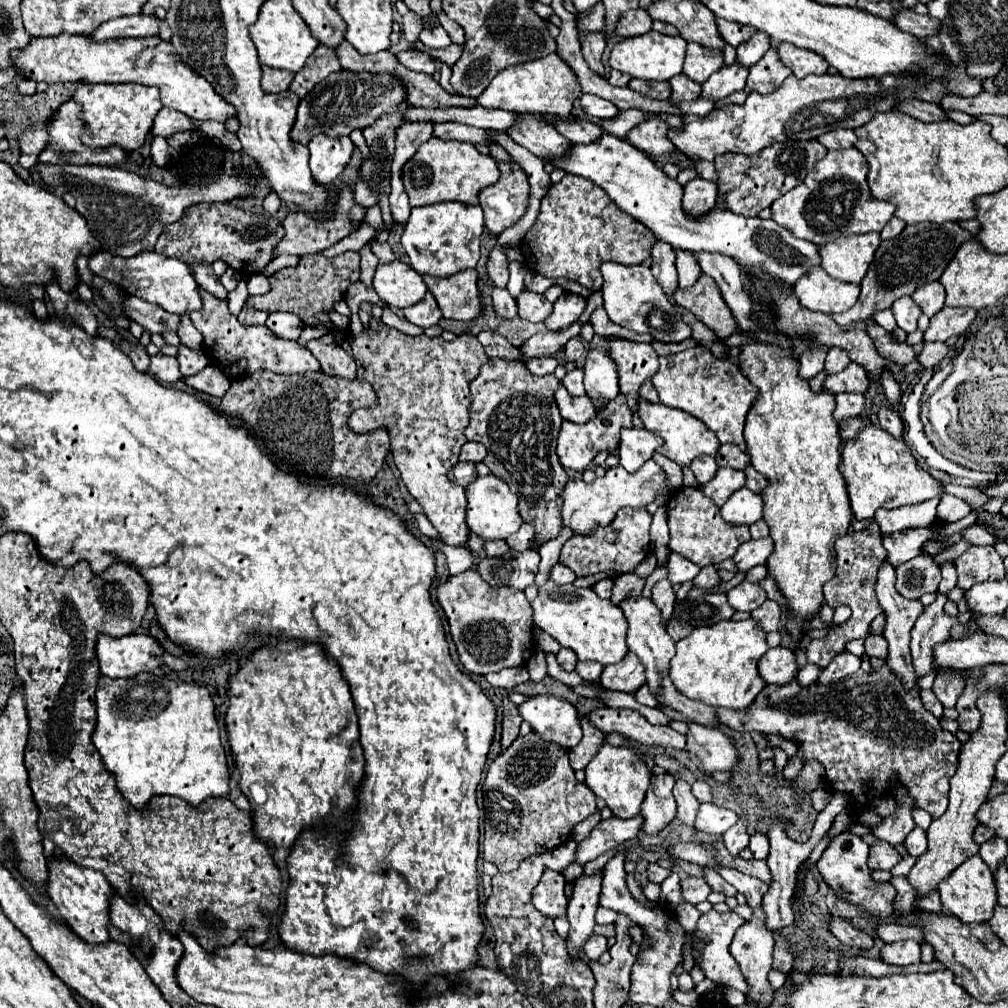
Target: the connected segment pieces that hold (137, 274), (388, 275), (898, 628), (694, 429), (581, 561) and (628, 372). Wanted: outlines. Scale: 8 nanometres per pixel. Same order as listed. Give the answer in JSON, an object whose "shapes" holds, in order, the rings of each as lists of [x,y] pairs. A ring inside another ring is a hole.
{"shapes":[[[[98,250],[96,254],[92,254],[92,258],[88,258],[88,268],[94,276],[108,280],[108,282],[120,286],[124,292],[138,296],[150,304],[162,306],[170,314],[180,316],[180,314],[202,308],[198,284],[192,276],[188,264],[180,262],[178,258],[168,258],[168,256],[162,256],[156,252],[140,252],[132,258],[120,258],[120,256],[112,256],[108,252]]],[[[402,260],[378,264],[372,278],[372,288],[388,306],[394,308],[408,308],[420,302],[428,290],[422,276]]],[[[884,562],[880,566],[880,572],[878,572],[876,594],[878,594],[880,606],[884,608],[884,612],[888,616],[888,622],[886,622],[886,628],[884,628],[884,638],[888,640],[888,658],[886,658],[886,664],[890,666],[892,672],[898,674],[900,682],[904,682],[904,686],[908,686],[908,690],[912,690],[912,686],[916,686],[916,672],[912,670],[912,656],[910,656],[910,628],[916,622],[916,618],[924,612],[924,606],[918,600],[906,600],[904,596],[900,596],[896,592],[894,584],[892,584],[892,576],[896,576],[894,568],[888,562]]],[[[640,400],[638,404],[638,414],[644,422],[644,428],[650,430],[652,434],[658,434],[666,440],[666,444],[658,450],[662,456],[674,460],[680,466],[688,466],[694,458],[702,456],[702,454],[710,454],[714,456],[716,450],[720,448],[720,442],[716,438],[716,434],[712,430],[708,430],[698,418],[690,416],[684,410],[676,410],[676,408],[668,408],[664,404],[650,404],[646,400]]],[[[622,508],[608,528],[598,528],[592,536],[572,536],[560,552],[560,564],[568,566],[576,576],[588,576],[602,570],[632,572],[650,554],[650,522],[646,508]]],[[[594,336],[592,344],[610,348],[612,358],[618,364],[620,392],[626,396],[626,404],[636,410],[638,390],[642,382],[652,378],[658,370],[658,354],[650,344],[630,340],[606,340],[602,336]]]]}

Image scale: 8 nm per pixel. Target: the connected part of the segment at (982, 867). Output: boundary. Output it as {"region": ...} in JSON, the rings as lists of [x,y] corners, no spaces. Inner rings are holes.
{"region":[[[978,854],[972,858],[966,858],[956,872],[952,872],[944,882],[940,882],[938,894],[940,894],[944,910],[954,914],[964,924],[988,922],[994,912],[994,906],[996,906],[996,886],[994,886],[992,872]]]}

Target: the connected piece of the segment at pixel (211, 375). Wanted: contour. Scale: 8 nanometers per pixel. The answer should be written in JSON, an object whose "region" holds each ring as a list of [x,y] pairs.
{"region":[[[206,366],[198,374],[188,376],[184,380],[184,384],[190,386],[192,390],[198,390],[198,392],[204,392],[210,396],[218,396],[218,398],[222,398],[226,394],[226,390],[230,388],[230,380],[216,366]]]}

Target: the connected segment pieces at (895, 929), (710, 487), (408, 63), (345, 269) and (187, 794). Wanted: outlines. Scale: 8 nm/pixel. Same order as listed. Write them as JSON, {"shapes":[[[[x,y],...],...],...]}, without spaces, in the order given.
{"shapes":[[[[878,924],[876,936],[882,942],[894,942],[894,940],[922,940],[922,930],[916,930],[912,926],[898,926],[898,924]]],[[[720,468],[716,478],[710,480],[708,484],[704,484],[702,490],[708,498],[712,498],[716,502],[716,506],[720,506],[730,498],[730,494],[740,490],[744,486],[744,482],[746,482],[744,472],[732,470],[732,468]]],[[[414,48],[404,50],[404,52],[398,52],[396,58],[398,58],[408,70],[424,72],[424,74],[434,74],[434,72],[436,72],[436,62],[434,62],[428,54],[418,52],[418,50],[414,50]]],[[[344,252],[336,258],[326,256],[304,256],[296,268],[282,268],[270,276],[272,290],[264,296],[250,296],[246,306],[254,306],[256,310],[266,312],[296,312],[300,320],[308,326],[316,326],[328,322],[330,318],[324,310],[332,310],[334,300],[342,300],[348,286],[356,282],[360,276],[360,256],[358,252]]],[[[140,672],[132,678],[108,678],[100,676],[96,686],[96,728],[92,732],[92,744],[114,776],[118,790],[134,808],[148,808],[154,796],[170,794],[184,798],[188,804],[198,806],[206,798],[226,796],[228,764],[220,744],[220,730],[214,716],[214,702],[204,686],[176,684],[170,678],[158,680],[152,672]]]]}

